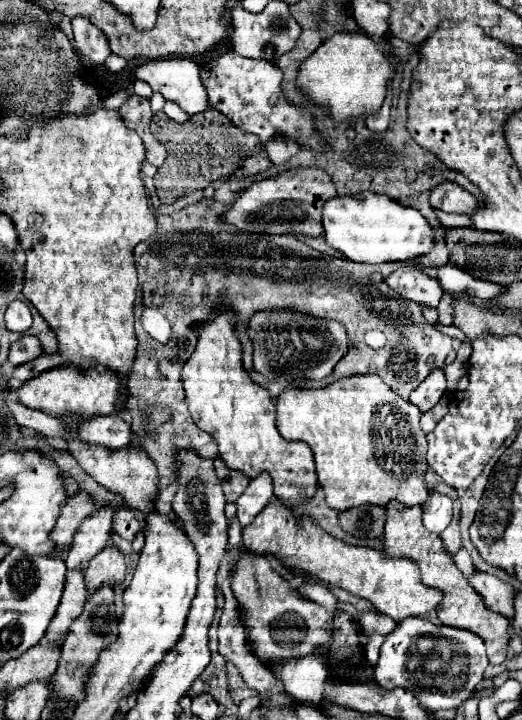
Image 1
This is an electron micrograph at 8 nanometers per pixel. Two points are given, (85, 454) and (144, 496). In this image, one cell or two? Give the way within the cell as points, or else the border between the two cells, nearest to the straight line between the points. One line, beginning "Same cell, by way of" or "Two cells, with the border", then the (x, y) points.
Same cell, by way of (93, 470)

